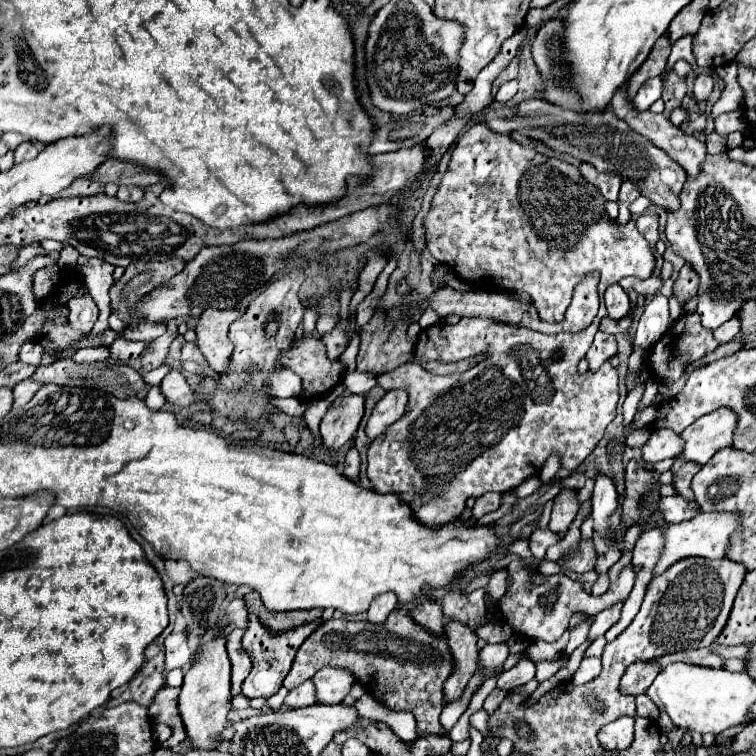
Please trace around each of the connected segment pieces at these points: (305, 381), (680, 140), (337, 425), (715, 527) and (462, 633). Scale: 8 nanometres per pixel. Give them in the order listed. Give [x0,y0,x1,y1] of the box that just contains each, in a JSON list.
[[278,336,346,402],[612,88,706,176],[320,396,364,450],[652,512,740,578],[444,620,478,702]]

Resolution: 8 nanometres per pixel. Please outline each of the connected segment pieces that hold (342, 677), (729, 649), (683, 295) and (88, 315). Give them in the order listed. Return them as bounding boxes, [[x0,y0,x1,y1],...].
[[312,668,356,704],[712,642,748,660],[672,266,700,306],[68,292,98,332]]

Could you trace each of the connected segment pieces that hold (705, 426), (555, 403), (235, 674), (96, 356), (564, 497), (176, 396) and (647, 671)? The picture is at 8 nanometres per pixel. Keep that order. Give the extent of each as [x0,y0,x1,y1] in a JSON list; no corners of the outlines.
[[678,408,736,464],[368,304,616,528],[228,628,252,696],[72,346,110,362],[550,490,580,534],[160,370,196,408],[620,660,662,696]]

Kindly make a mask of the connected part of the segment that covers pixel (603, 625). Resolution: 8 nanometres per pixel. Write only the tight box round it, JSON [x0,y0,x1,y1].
[590,600,624,640]

